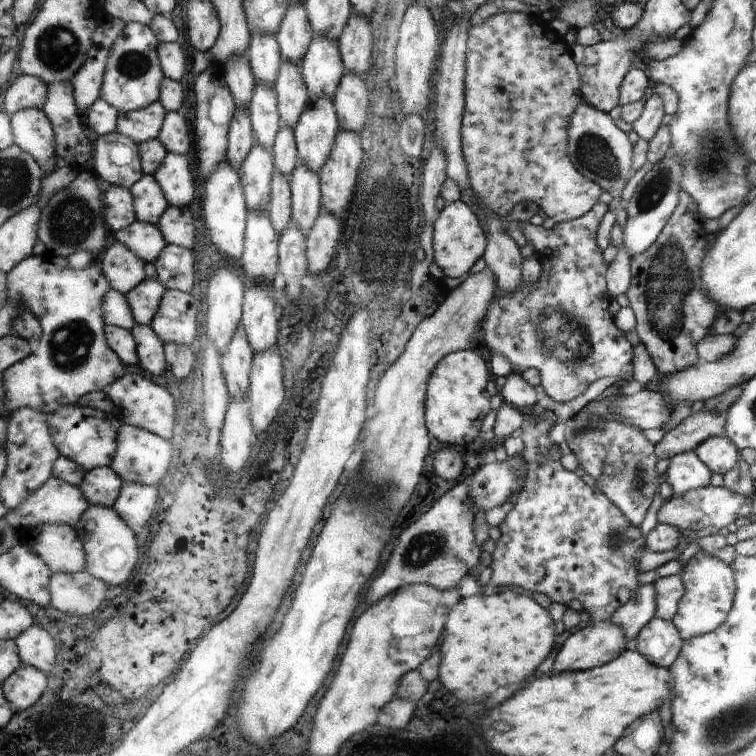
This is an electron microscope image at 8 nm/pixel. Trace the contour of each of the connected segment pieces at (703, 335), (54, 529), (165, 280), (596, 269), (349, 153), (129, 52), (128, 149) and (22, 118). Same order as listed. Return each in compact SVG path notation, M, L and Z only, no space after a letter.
M681 190L679 206L676 207L670 222L663 228L656 242L642 254L630 257L632 280L626 290L626 298L637 320L635 329L640 342L646 346L654 366L659 369L661 378L672 376L676 372L684 372L686 368L695 367L701 360L697 347L707 338L708 330L716 316L714 300L712 296L708 296L708 290L703 284L703 264L707 258L704 250L708 250L708 246L716 242L716 237L717 234L705 231L699 205L688 193Z
M39 524L31 527L29 543L52 573L86 571L83 539L67 524Z
M167 244L155 260L156 278L167 289L189 293L194 288L194 254L191 249Z
M599 202L579 219L555 223L551 229L534 225L530 221L522 223L522 234L535 247L540 260L540 277L532 284L522 283L514 294L498 294L484 324L485 345L492 350L492 354L506 356L512 368L520 373L528 368L538 370L544 392L554 402L564 403L584 394L588 386L599 378L620 376L622 368L633 360L632 345L608 315L612 299L604 278L607 265L596 243L596 230L607 211L608 205Z
M340 130L330 158L318 171L322 181L322 208L332 216L342 214L348 208L354 196L362 156L364 150L360 148L356 133Z
M128 22L123 34L115 40L114 49L107 59L106 74L103 76L102 98L119 112L133 112L150 107L158 102L165 78L158 58L160 40L149 25Z
M118 130L100 135L95 141L96 174L106 186L131 189L143 178L142 157L139 145Z
M26 108L12 116L16 144L32 153L43 171L51 173L60 163L54 126L43 109Z

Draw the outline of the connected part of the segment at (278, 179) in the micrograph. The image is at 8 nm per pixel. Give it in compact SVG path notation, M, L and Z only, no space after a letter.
M278 171L274 172L271 179L271 202L267 208L267 215L278 234L288 228L291 216L291 188L287 176L282 176Z

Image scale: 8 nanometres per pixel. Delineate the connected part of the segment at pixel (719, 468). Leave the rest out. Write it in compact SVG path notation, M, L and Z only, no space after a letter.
M728 437L708 438L698 445L695 453L714 474L719 475L730 472L738 460L738 447Z

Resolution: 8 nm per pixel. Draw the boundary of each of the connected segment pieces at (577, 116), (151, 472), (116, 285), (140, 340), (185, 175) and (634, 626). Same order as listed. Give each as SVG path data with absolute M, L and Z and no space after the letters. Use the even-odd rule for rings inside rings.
M582 102L571 119L570 140L567 152L570 159L588 180L596 182L614 196L620 195L628 184L632 174L632 155L634 145L630 138L612 122L609 113L600 112L600 109L592 108L591 104Z
M121 423L119 430L119 450L116 451L114 462L110 467L115 469L122 477L123 484L141 484L144 486L158 486L164 474L168 472L172 456L172 446L168 440L164 440L156 433Z
M118 241L106 250L101 267L111 288L124 294L134 290L147 278L146 263Z
M135 324L130 329L130 332L134 333L135 341L138 345L138 366L156 376L167 370L166 345L160 340L155 329L150 325L138 326L138 324Z
M167 153L154 177L166 193L170 206L188 206L194 200L194 184L184 156Z
M654 583L643 584L639 588L639 595L630 603L624 604L610 618L610 622L620 625L627 635L627 640L634 640L636 636L656 616L656 592Z

